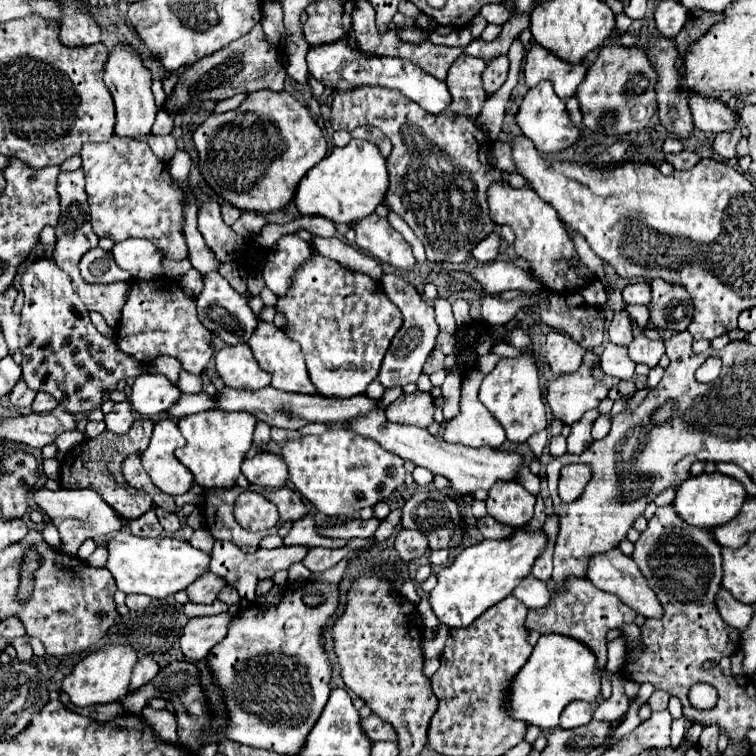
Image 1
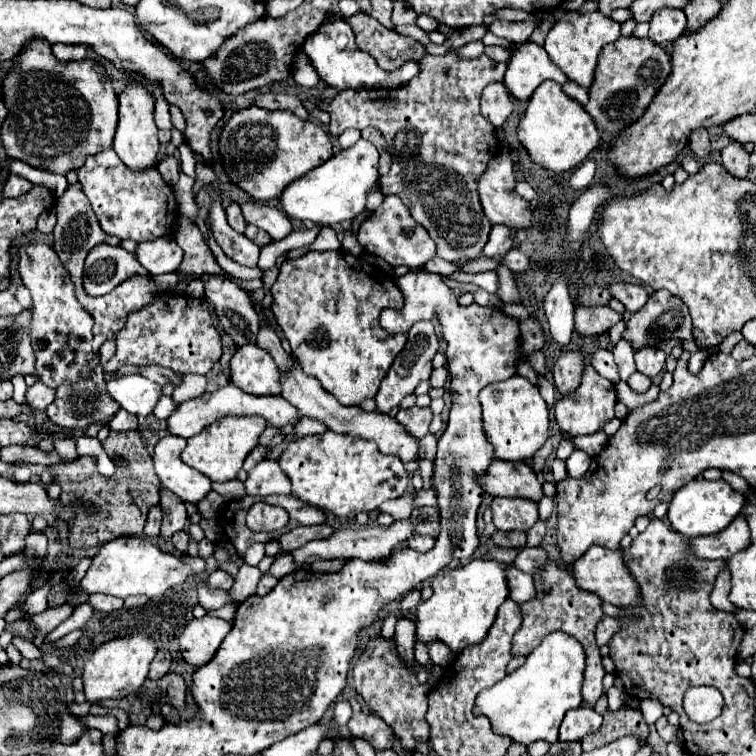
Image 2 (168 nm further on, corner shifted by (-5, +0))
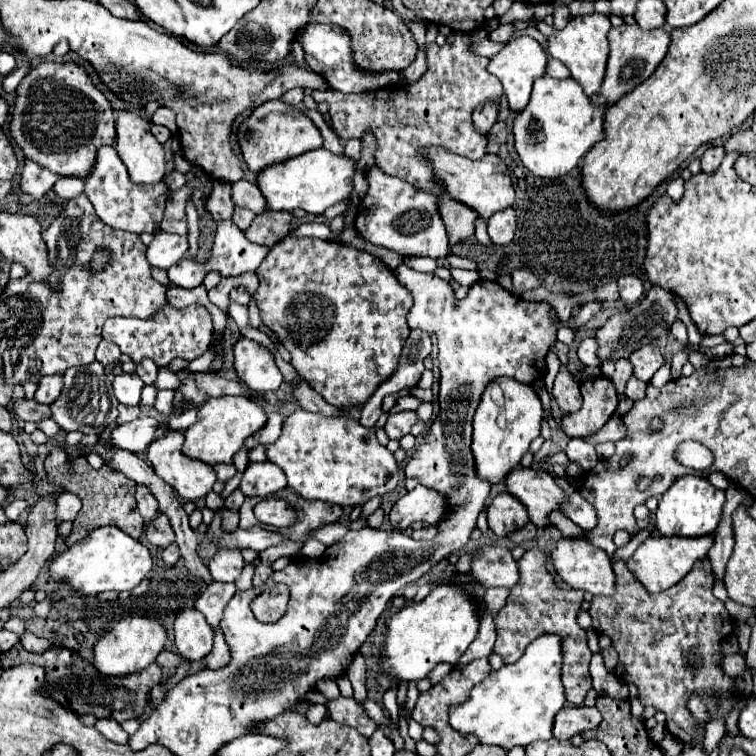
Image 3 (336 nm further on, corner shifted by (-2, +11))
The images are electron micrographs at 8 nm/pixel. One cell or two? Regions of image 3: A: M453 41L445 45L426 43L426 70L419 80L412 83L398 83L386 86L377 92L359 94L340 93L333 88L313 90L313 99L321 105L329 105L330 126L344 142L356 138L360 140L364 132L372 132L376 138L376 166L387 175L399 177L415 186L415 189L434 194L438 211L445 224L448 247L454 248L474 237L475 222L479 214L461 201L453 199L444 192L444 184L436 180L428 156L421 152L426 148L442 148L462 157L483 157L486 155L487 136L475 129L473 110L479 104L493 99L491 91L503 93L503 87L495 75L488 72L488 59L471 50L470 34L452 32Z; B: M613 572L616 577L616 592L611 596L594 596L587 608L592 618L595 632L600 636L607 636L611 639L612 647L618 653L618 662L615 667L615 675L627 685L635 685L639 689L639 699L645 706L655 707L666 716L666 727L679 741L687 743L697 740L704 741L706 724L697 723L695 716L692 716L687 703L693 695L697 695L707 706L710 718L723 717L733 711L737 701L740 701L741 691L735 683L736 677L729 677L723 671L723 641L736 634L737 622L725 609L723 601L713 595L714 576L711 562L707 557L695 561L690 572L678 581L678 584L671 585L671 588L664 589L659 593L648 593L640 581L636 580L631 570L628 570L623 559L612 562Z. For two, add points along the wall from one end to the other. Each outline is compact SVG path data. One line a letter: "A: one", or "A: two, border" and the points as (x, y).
A: one
B: one

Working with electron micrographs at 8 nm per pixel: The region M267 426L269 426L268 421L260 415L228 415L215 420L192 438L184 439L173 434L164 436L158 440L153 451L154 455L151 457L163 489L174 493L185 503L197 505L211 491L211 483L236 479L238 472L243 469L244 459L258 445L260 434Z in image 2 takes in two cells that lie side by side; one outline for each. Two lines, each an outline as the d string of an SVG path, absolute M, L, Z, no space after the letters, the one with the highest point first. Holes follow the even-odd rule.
M228 415L215 420L202 432L187 439L187 446L182 451L181 460L210 478L211 483L235 480L242 471L244 459L249 456L259 442L260 434L269 426L260 415Z
M169 434L158 440L153 451L154 455L151 458L163 489L174 493L175 496L178 496L178 499L182 499L185 503L197 505L211 491L211 481L208 476L201 474L201 472L198 472L191 466L187 466L181 460L182 451L186 449L186 446L187 439Z

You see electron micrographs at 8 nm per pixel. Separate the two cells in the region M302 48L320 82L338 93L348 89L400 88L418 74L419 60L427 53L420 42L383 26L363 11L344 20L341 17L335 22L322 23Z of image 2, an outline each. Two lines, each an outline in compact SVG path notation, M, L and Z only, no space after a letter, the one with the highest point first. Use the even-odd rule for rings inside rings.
M363 11L344 20L354 33L356 46L387 72L397 70L410 60L422 60L427 53L420 42L383 26Z
M342 17L335 22L322 23L320 28L304 41L302 48L310 58L320 82L335 88L338 93L348 89L400 88L408 84L419 72L419 61L412 60L392 72L382 70L374 59L356 46L354 33Z

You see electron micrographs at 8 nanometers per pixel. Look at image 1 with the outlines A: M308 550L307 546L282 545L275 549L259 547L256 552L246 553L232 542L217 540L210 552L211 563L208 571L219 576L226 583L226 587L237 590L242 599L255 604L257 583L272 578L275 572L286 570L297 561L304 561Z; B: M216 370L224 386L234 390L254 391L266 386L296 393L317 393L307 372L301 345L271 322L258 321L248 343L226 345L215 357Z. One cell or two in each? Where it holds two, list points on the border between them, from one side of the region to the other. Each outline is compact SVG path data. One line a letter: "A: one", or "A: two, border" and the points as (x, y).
A: one
B: two, border (248, 343), (253, 358), (271, 376), (270, 384)

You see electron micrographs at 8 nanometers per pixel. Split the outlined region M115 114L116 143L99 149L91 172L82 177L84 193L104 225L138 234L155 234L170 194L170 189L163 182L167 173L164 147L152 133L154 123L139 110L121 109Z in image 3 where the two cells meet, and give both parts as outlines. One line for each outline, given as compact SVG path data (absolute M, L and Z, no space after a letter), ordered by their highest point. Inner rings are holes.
M121 109L116 114L116 143L114 148L125 164L131 181L136 184L154 184L163 181L166 175L167 162L162 143L159 143L152 133L154 123L144 117L139 110Z
M104 145L99 149L91 172L82 179L84 193L104 225L138 234L155 234L156 230L159 230L170 189L163 181L154 184L133 183L114 146Z

